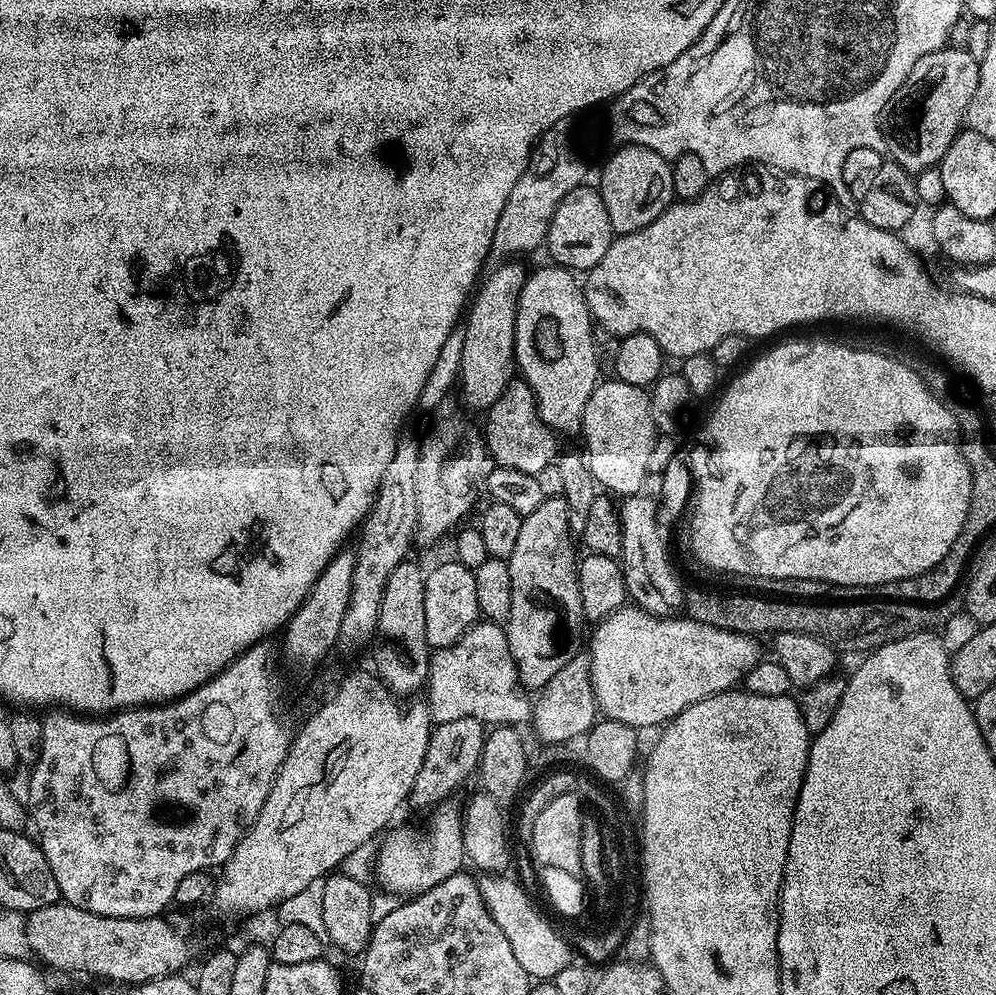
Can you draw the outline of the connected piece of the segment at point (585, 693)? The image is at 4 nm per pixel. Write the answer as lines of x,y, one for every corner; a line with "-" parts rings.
577,654
574,658
570,658
570,662
566,662
566,666
562,666
562,670
558,670
558,674
554,674
554,678
550,678
550,682
546,682
546,686
539,689
537,696
540,697
535,697
530,724
531,727
536,727
537,738
545,740
548,744
564,744
567,740
576,739
579,741
598,719
596,695
592,689
590,662
587,655

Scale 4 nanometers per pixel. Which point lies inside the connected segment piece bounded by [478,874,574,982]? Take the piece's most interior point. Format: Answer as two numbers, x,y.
541,951

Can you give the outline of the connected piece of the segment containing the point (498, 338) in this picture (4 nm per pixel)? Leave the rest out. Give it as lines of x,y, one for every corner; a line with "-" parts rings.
520,262
501,263
504,265
497,272
492,272
489,276
487,273
466,312
466,323
463,325
462,366
458,386
462,388
469,409
487,410
490,406
494,406
494,402
502,398
502,390
506,390
506,386
518,372
516,367
516,315
522,286
528,280
528,272
522,265
516,263

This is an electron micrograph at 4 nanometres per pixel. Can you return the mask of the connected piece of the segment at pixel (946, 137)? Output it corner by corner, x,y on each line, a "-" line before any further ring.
945,46
918,58
882,120
882,136
886,144
888,140
891,159
913,174
937,167
962,130
979,81
980,62
963,48

